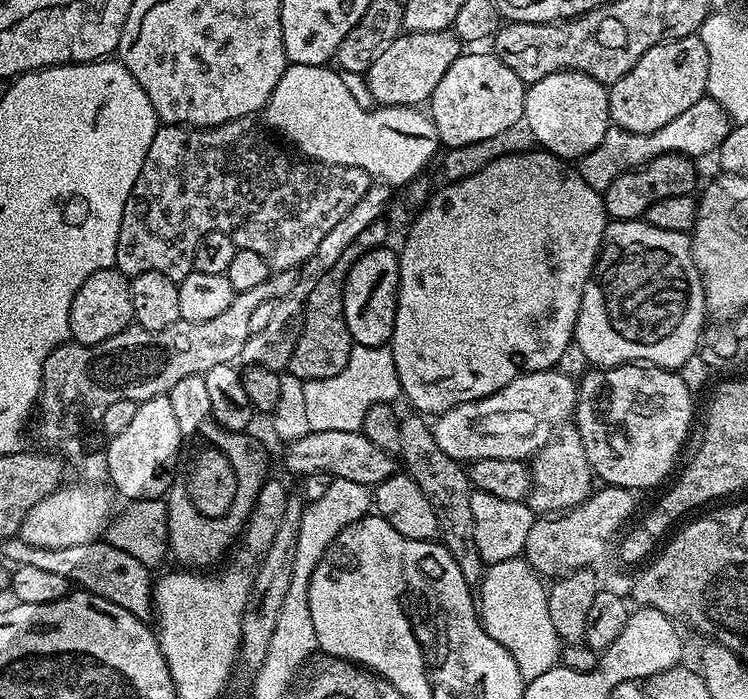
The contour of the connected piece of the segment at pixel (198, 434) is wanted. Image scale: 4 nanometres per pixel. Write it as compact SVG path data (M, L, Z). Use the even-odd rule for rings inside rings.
M191 376L190 378L182 378L182 382L178 382L178 386L174 386L172 391L168 393L170 398L170 406L174 406L174 415L178 418L178 430L182 430L182 459L180 467L176 473L176 481L172 484L172 491L166 497L166 544L172 552L180 560L185 560L187 567L192 570L208 570L213 566L219 565L220 559L224 556L224 551L231 546L232 543L237 543L238 537L243 533L245 524L248 523L248 516L252 512L252 507L256 501L257 494L260 493L260 487L264 484L268 468L268 460L264 457L264 448L256 440L251 440L251 435L243 432L227 432L220 424L217 424L215 418L212 417L210 410L210 397L206 394L206 382L203 376Z

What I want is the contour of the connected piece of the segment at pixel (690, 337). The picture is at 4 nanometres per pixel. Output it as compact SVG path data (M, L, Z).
M644 218L638 220L612 220L611 223L607 225L604 229L604 242L600 245L600 255L596 258L596 264L592 267L592 277L586 282L584 287L584 293L582 294L582 302L580 303L580 309L578 310L578 318L576 319L576 331L574 333L574 348L577 348L586 359L589 360L589 365L595 366L597 368L616 368L619 364L646 364L649 366L655 366L657 368L666 368L669 370L680 370L683 369L683 364L687 362L691 356L695 357L697 355L700 341L703 337L704 330L706 327L706 305L704 302L704 283L700 277L700 271L698 266L694 262L692 257L692 242L687 232L675 232L674 230L662 230L658 229L656 226L652 226L647 223Z

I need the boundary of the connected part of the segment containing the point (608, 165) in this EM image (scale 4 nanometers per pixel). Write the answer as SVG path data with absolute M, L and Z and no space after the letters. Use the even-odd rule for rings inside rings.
M705 94L701 100L694 102L694 106L688 107L678 118L666 122L666 126L658 130L650 130L648 134L636 134L630 130L610 126L606 130L606 138L590 150L590 154L581 156L578 161L580 177L589 184L593 190L603 193L618 174L633 172L644 164L649 164L654 158L662 158L662 154L677 152L683 156L701 158L708 156L719 149L720 144L727 138L730 131L728 115L714 102L712 97Z

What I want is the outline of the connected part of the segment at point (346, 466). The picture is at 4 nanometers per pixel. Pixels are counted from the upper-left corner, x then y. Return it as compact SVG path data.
M310 431L305 437L289 443L284 449L285 466L300 476L308 476L311 472L325 472L328 478L375 486L398 472L397 457L386 450L378 450L378 446L374 446L374 442L370 442L370 438L366 438L363 431Z

